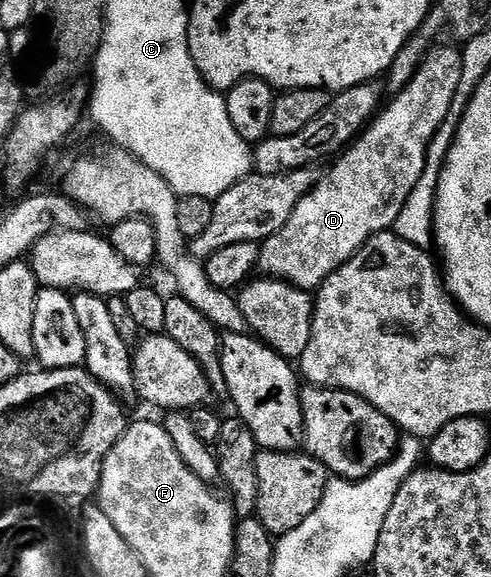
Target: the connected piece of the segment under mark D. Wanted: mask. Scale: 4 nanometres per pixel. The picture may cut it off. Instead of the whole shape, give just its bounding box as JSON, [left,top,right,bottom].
[258,47,462,290]

